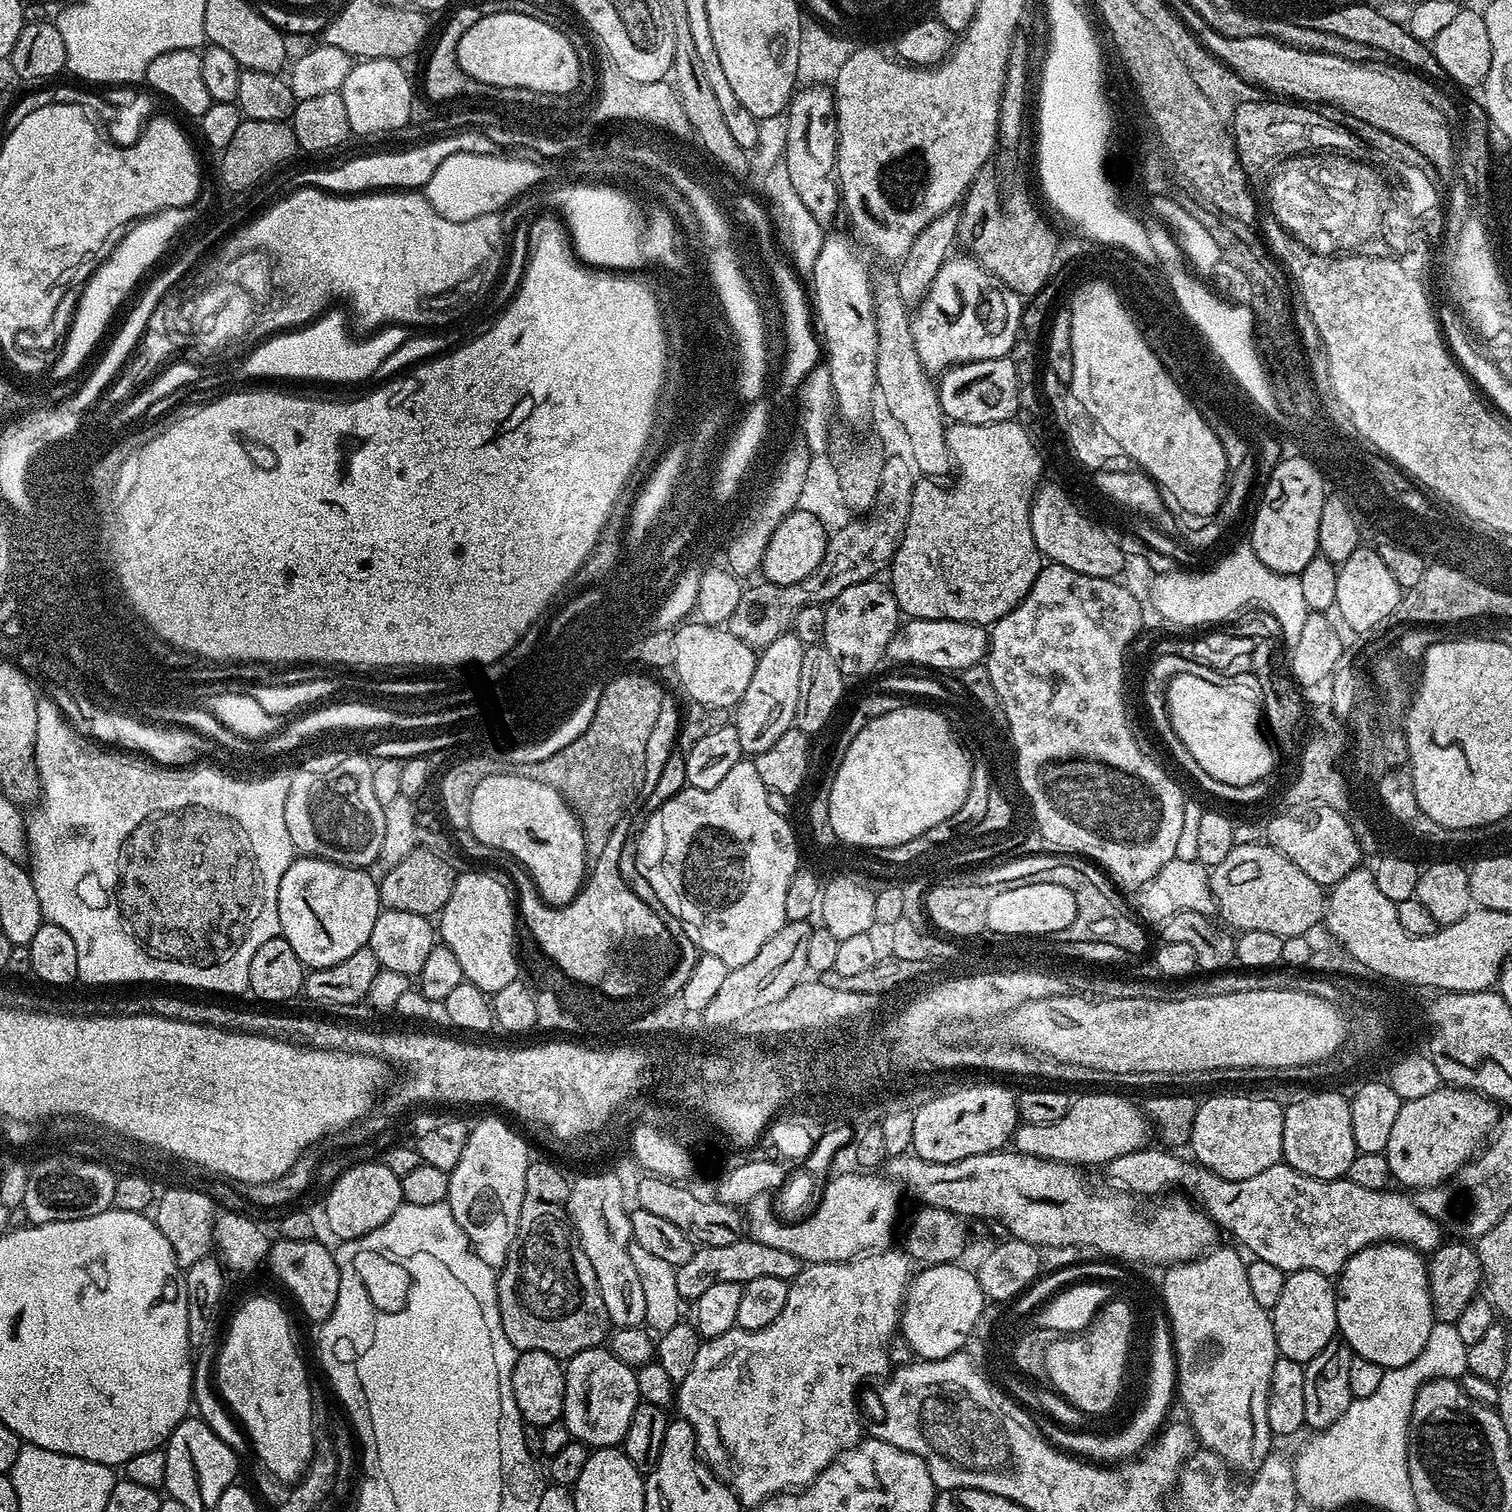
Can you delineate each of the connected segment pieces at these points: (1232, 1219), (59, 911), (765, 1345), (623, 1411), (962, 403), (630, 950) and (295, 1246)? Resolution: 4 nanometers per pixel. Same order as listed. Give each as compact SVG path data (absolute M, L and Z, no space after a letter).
M1145 1146L1136 1152L1114 1157L1106 1164L1109 1178L1117 1180L1120 1183L1117 1185L1121 1189L1132 1194L1164 1194L1169 1190L1179 1190L1187 1194L1216 1223L1217 1229L1224 1231L1225 1228L1237 1240L1235 1243L1245 1253L1252 1252L1248 1254L1262 1262L1270 1262L1278 1266L1278 1270L1286 1274L1298 1270L1318 1270L1323 1276L1332 1278L1344 1269L1345 1262L1355 1252L1368 1248L1371 1244L1381 1242L1406 1244L1421 1254L1431 1254L1442 1243L1440 1221L1419 1208L1415 1199L1403 1191L1400 1193L1392 1192L1393 1190L1382 1192L1366 1190L1366 1186L1354 1186L1354 1182L1350 1182L1347 1178L1339 1180L1310 1178L1283 1162L1262 1170L1262 1174L1254 1174L1254 1178L1227 1180L1191 1159L1183 1160L1175 1151L1165 1150L1160 1146L1152 1147Z
M52 698L38 699L37 718L36 762L41 793L34 808L36 813L26 824L30 860L32 856L30 875L45 921L62 926L78 949L79 979L88 984L181 984L184 988L201 988L204 992L221 992L224 996L247 993L250 962L254 954L258 954L266 942L281 935L278 886L282 882L282 874L286 874L294 859L290 830L286 830L288 776L282 774L264 776L261 780L239 780L216 768L164 768L131 752L105 750L74 731Z
M873 1250L854 1256L850 1260L835 1260L825 1264L808 1264L801 1267L799 1274L790 1281L786 1306L782 1306L782 1314L778 1314L774 1322L758 1330L734 1327L718 1338L704 1340L701 1343L690 1374L686 1374L684 1381L678 1385L675 1403L680 1404L679 1415L686 1422L690 1422L694 1430L699 1455L715 1472L716 1477L735 1492L736 1499L745 1509L754 1510L771 1496L808 1487L816 1481L818 1474L822 1474L822 1470L826 1470L826 1466L830 1466L845 1450L854 1447L862 1438L856 1391L859 1390L863 1380L868 1380L871 1376L883 1377L889 1371L889 1345L892 1344L900 1327L900 1312L904 1308L904 1296L908 1292L908 1282L914 1275L913 1261L909 1260L903 1251L888 1251Z
M601 1346L569 1356L564 1364L564 1381L566 1394L562 1422L568 1428L569 1437L580 1441L581 1444L587 1444L592 1450L617 1447L623 1441L626 1430L630 1426L630 1418L634 1418L637 1404L641 1403L634 1369L626 1366L626 1362L618 1362L618 1358L614 1358L612 1351Z
M1011 355L993 360L975 360L969 364L954 364L939 373L938 391L945 417L958 424L993 424L1013 419L1021 411L1018 374L1014 370Z
M604 852L600 864L590 864L580 893L569 904L559 906L542 899L536 883L523 866L515 862L509 865L523 927L524 924L528 927L537 946L569 976L569 981L616 997L655 980L672 964L671 937L684 934L684 928L676 922L668 929L664 925L665 917L634 889L628 888L620 873L622 861L616 857L616 852Z
M277 1239L268 1249L267 1271L272 1271L292 1291L300 1308L315 1322L322 1322L334 1310L338 1302L338 1266L333 1249L319 1244L319 1239L285 1240Z

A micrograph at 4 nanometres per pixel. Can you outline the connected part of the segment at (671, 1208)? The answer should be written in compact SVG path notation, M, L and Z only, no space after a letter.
M651 1174L641 1175L636 1184L636 1208L647 1210L658 1218L666 1218L666 1222L678 1226L682 1234L686 1234L697 1245L709 1248L710 1246L730 1246L730 1242L745 1239L746 1220L739 1207L724 1204L715 1198L703 1200L695 1196L684 1184L673 1179Z

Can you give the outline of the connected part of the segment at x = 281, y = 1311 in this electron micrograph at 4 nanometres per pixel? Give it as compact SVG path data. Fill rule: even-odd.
M252 1296L236 1313L232 1316L232 1321L228 1324L228 1333L224 1336L224 1345L220 1348L220 1357L214 1360L214 1387L220 1399L224 1402L228 1412L235 1417L242 1425L247 1439L250 1441L251 1451L255 1454L259 1463L266 1470L270 1470L272 1474L276 1474L278 1478L285 1482L296 1482L304 1475L312 1464L312 1458L316 1452L314 1428L312 1420L312 1404L311 1404L311 1388L308 1385L310 1371L304 1360L300 1357L300 1348L296 1345L296 1340L292 1337L292 1324L288 1321L288 1312L276 1300L271 1300L268 1296Z

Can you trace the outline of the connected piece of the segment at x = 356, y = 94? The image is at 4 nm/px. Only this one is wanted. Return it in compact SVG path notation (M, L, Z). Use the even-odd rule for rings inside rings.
M374 58L353 63L350 74L346 74L346 82L342 82L339 93L346 106L346 118L350 118L350 126L355 135L380 136L383 132L396 132L399 128L409 127L410 104L414 97L412 80L408 77L405 65L399 60Z

